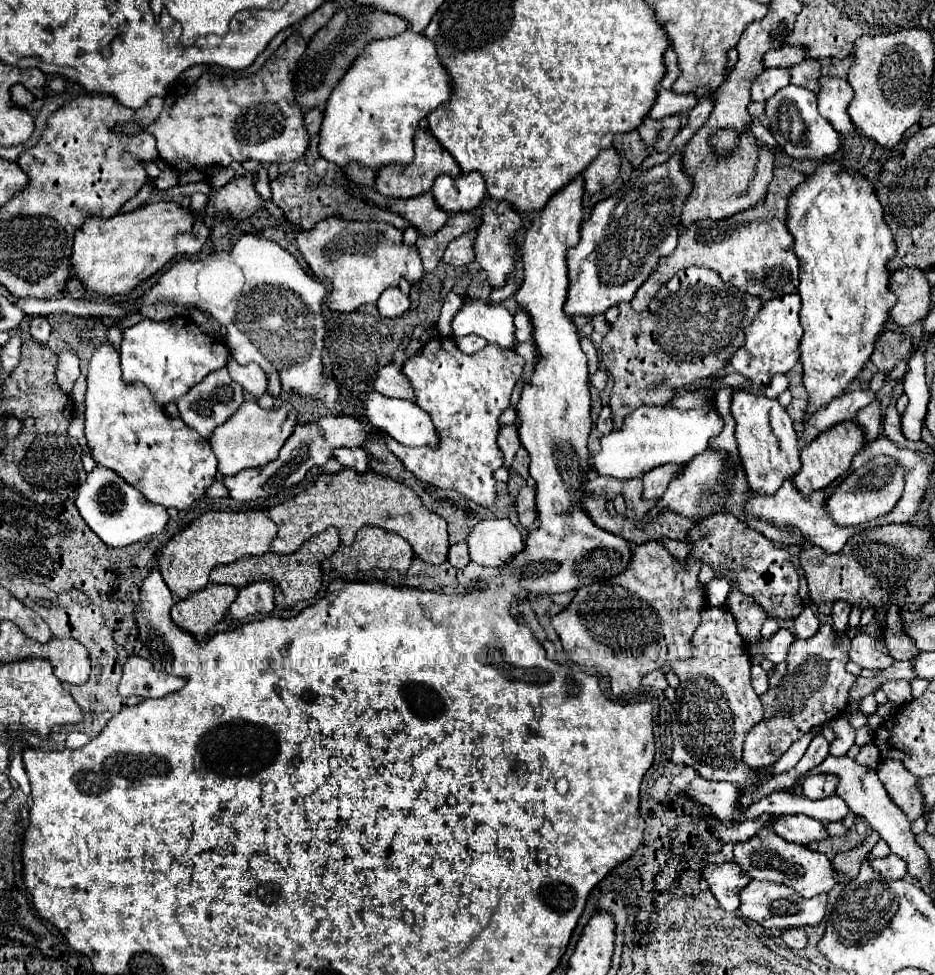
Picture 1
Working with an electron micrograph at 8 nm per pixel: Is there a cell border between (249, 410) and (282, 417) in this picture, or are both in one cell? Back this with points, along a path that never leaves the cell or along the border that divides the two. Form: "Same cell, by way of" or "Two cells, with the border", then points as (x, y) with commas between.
Same cell, by way of (266, 417)

